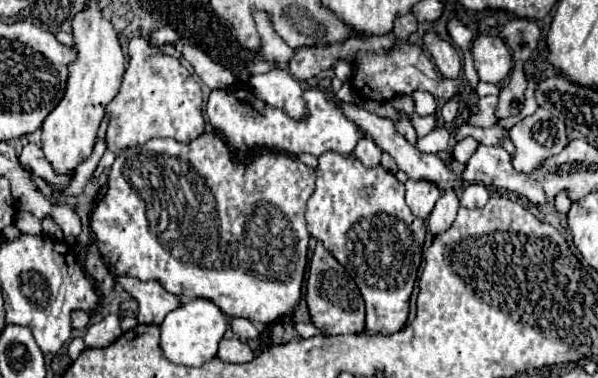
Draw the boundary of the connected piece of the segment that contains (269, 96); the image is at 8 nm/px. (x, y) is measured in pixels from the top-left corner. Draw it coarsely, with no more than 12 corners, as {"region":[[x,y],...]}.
{"region":[[290,73],[252,75],[258,99],[294,121],[308,119],[304,89]]}

